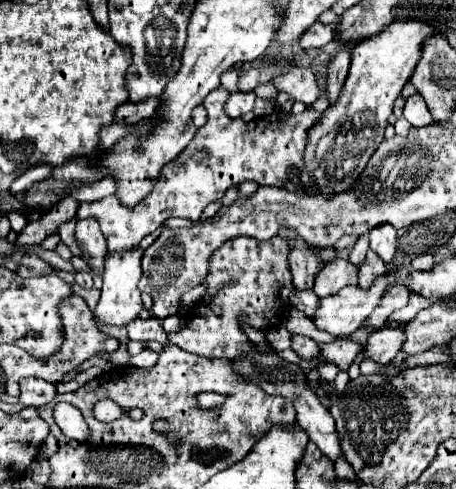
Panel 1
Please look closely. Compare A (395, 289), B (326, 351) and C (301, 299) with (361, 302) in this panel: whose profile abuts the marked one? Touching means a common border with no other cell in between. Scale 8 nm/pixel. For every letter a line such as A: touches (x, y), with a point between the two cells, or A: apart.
A: touches (377, 304)
B: touches (349, 334)
C: touches (315, 307)

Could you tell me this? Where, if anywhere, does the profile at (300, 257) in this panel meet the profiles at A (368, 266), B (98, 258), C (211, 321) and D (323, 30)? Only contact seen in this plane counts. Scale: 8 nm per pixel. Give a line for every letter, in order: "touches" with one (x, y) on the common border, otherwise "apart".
A: apart
B: apart
C: touches (288, 258)
D: apart

